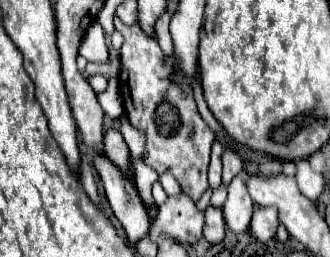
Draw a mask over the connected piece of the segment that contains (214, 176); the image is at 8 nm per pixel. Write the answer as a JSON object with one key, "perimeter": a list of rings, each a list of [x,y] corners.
{"perimeter":[[[215,140],[209,163],[209,185],[211,185],[211,189],[217,189],[221,185],[221,153],[223,153],[223,145]]]}

